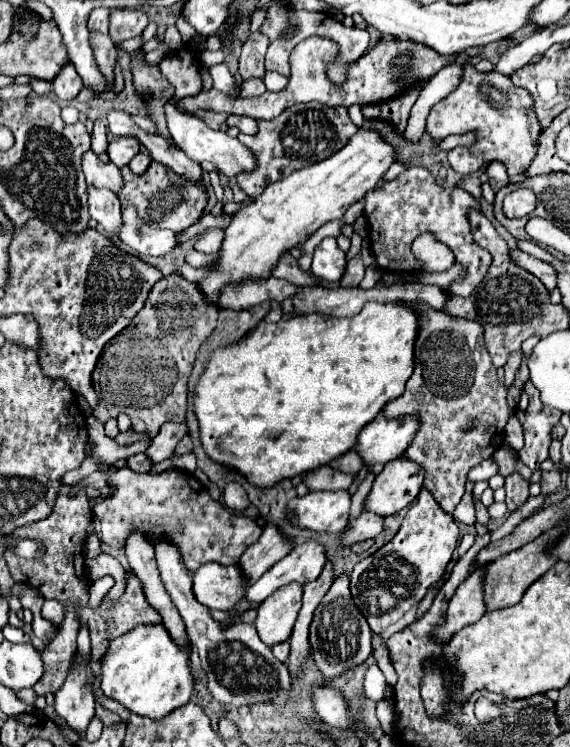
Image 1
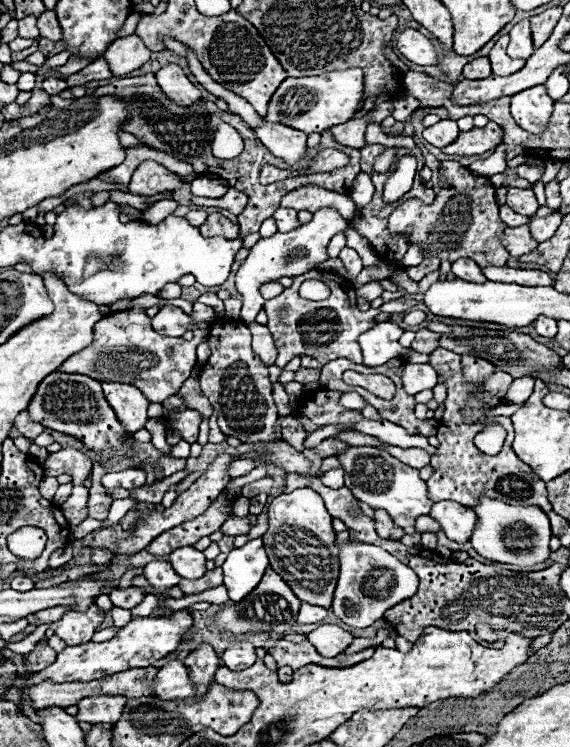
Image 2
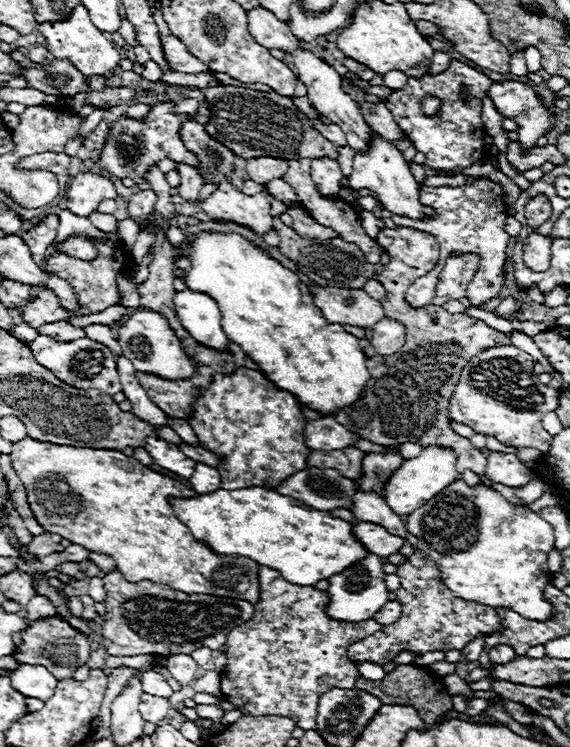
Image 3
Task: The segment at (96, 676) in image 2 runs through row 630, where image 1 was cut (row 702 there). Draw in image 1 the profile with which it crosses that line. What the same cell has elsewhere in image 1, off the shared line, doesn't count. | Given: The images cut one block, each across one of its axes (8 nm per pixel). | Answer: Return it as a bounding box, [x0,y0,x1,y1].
[98,624,194,720]

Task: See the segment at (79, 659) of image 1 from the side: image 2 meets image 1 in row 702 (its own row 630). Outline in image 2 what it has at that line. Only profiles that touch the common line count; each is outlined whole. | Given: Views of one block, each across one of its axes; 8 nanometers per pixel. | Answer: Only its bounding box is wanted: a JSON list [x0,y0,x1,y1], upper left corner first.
[50,604,104,644]

